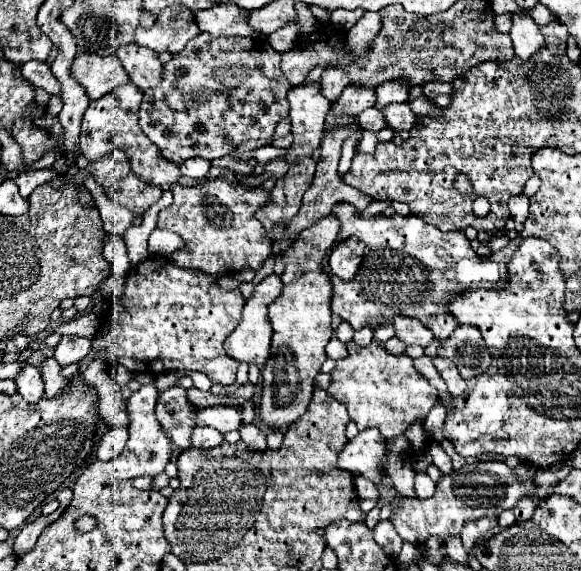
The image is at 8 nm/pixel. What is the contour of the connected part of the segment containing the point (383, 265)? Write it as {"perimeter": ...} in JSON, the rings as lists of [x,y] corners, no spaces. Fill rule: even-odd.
{"perimeter":[[[337,203],[331,213],[341,221],[341,235],[355,235],[365,243],[363,263],[351,281],[331,275],[331,311],[341,315],[341,319],[353,329],[361,329],[365,325],[377,327],[381,323],[391,323],[397,315],[407,315],[425,323],[443,343],[459,325],[455,317],[445,311],[453,291],[481,287],[497,289],[507,283],[507,264],[479,257],[461,231],[443,233],[415,215],[375,215],[365,219],[347,203]],[[347,229],[351,233],[345,233]]]}

